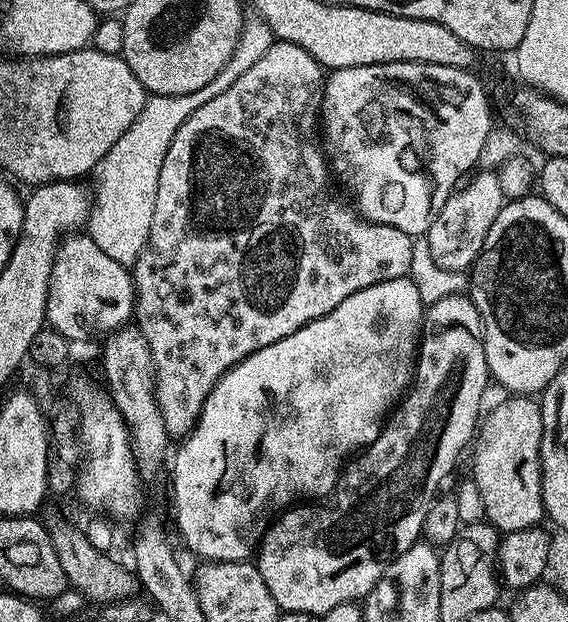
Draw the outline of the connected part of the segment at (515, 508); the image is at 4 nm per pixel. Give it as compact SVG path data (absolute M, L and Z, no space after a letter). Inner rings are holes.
M513 394L488 414L489 418L485 425L484 422L480 425L479 433L475 438L477 453L473 456L473 472L471 472L471 478L479 486L479 494L483 497L485 520L501 534L540 525L545 516L543 494L541 493L543 418L540 403L533 396Z

